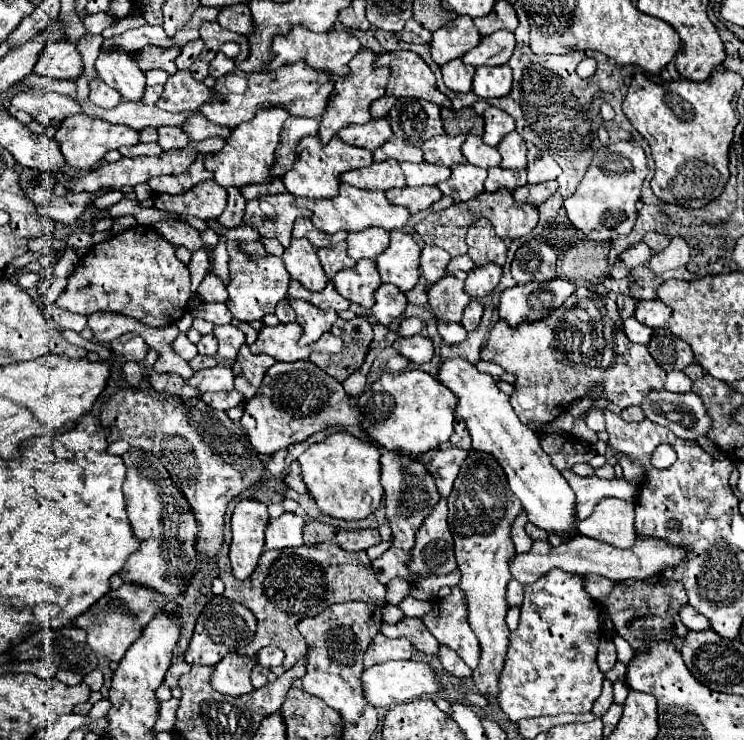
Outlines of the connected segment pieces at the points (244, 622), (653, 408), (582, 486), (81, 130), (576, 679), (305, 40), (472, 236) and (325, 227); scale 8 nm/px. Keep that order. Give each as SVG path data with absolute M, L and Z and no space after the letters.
M217 595L201 611L193 637L191 637L191 643L183 657L189 665L217 665L227 653L237 651L239 647L251 643L251 639L255 637L255 629L257 629L257 619L255 619L255 615L249 613L247 607L243 607L235 601L229 601L223 595Z
M661 389L647 393L641 401L641 409L647 419L671 429L681 439L697 439L711 427L711 417L701 399L691 391L671 393Z
M563 471L563 477L571 485L577 495L577 517L585 519L593 513L593 507L603 497L617 497L617 499L633 499L637 497L639 485L629 483L627 479L601 479L597 475L579 477L573 471Z
M79 113L79 115L67 117L67 121L63 121L63 125L59 127L55 139L59 141L61 153L63 153L65 163L69 167L89 171L89 169L97 167L99 163L103 163L103 157L105 157L107 151L119 149L123 145L137 145L139 131L135 131L135 129L131 129L127 125L111 125L107 121L93 119L93 117L87 117L85 113Z
M551 569L535 583L525 585L525 601L521 605L519 627L511 633L511 647L507 649L507 661L503 665L503 673L499 675L497 701L505 715L517 723L523 717L589 713L593 701L601 693L601 683L605 679L595 661L601 633L597 603L587 595L581 575Z
M297 25L295 29L291 29L291 33L287 37L275 37L273 39L273 59L267 65L265 71L271 69L279 69L283 65L291 65L295 61L305 61L307 65L311 65L313 69L319 71L327 71L331 75L343 75L347 73L347 63L355 57L355 53L361 49L361 43L347 31L327 31L327 33L313 33L307 31L305 27Z
M479 219L469 227L467 247L469 247L469 257L477 267L483 267L487 263L495 263L501 267L505 265L507 247L503 239L495 235L493 225L487 219Z
M341 185L341 193L335 199L321 199L315 201L313 205L313 225L329 235L337 233L337 231L363 231L367 227L381 227L385 231L393 231L393 229L401 229L407 221L409 221L411 213L405 207L399 205L391 205L385 197L385 193L375 193L375 191L361 191L355 189L351 185Z

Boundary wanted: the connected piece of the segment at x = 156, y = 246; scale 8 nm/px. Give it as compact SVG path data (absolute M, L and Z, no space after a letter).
M137 225L125 233L119 233L99 245L93 245L89 255L81 259L73 275L69 277L69 283L65 291L59 295L57 305L71 313L91 315L93 311L109 311L109 313L121 313L127 317L133 317L149 327L167 327L181 319L181 315L187 309L189 297L191 297L191 279L189 269L175 257L173 245L165 243L163 237L153 227Z

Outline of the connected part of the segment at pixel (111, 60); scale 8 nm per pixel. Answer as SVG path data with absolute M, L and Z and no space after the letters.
M119 51L113 53L103 53L95 61L99 77L113 89L117 89L123 99L139 103L143 99L145 91L145 75L143 71L135 65L135 61Z

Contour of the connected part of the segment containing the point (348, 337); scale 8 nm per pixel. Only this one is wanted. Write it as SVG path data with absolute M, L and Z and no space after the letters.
M355 317L351 321L337 319L337 323L331 327L331 333L343 339L343 351L339 355L311 353L309 361L323 369L327 375L335 377L337 381L345 381L363 365L369 345L373 341L373 331L367 319Z

